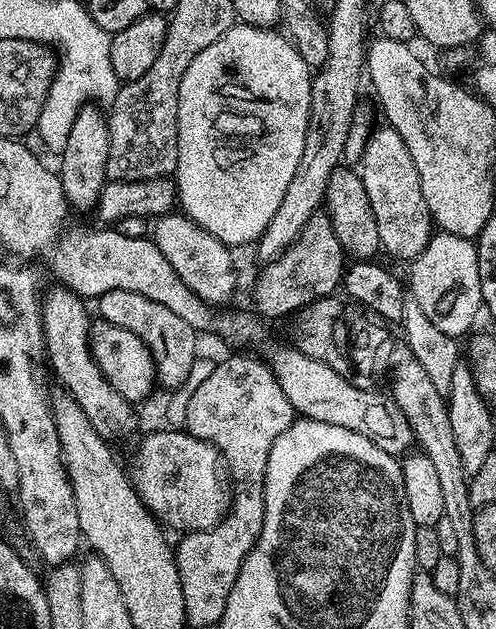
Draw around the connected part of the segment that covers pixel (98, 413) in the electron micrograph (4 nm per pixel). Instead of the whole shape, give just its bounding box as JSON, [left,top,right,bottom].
[41,284,137,440]

